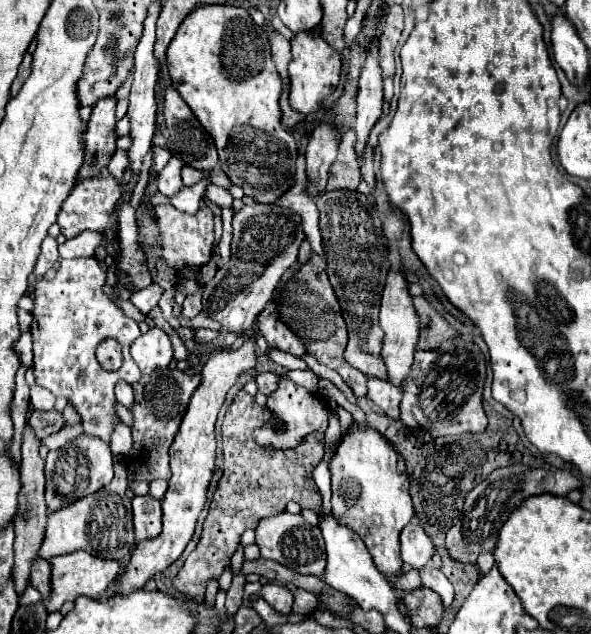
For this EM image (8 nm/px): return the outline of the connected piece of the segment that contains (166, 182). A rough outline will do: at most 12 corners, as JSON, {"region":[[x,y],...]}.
{"region":[[171,156],[157,176],[161,194],[173,196],[183,186],[183,162]]}

